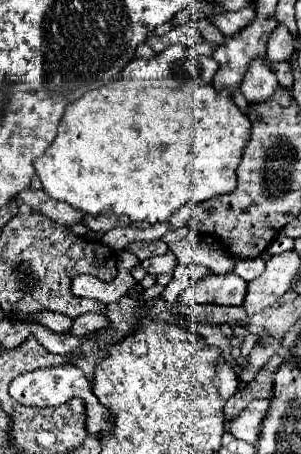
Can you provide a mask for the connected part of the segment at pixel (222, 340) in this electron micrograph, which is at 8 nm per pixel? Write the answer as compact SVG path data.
M197 324L197 332L205 338L207 344L217 346L217 348L223 352L223 358L227 360L229 366L235 366L235 360L233 360L233 356L231 356L229 338L219 330L219 326L213 326L213 324Z

